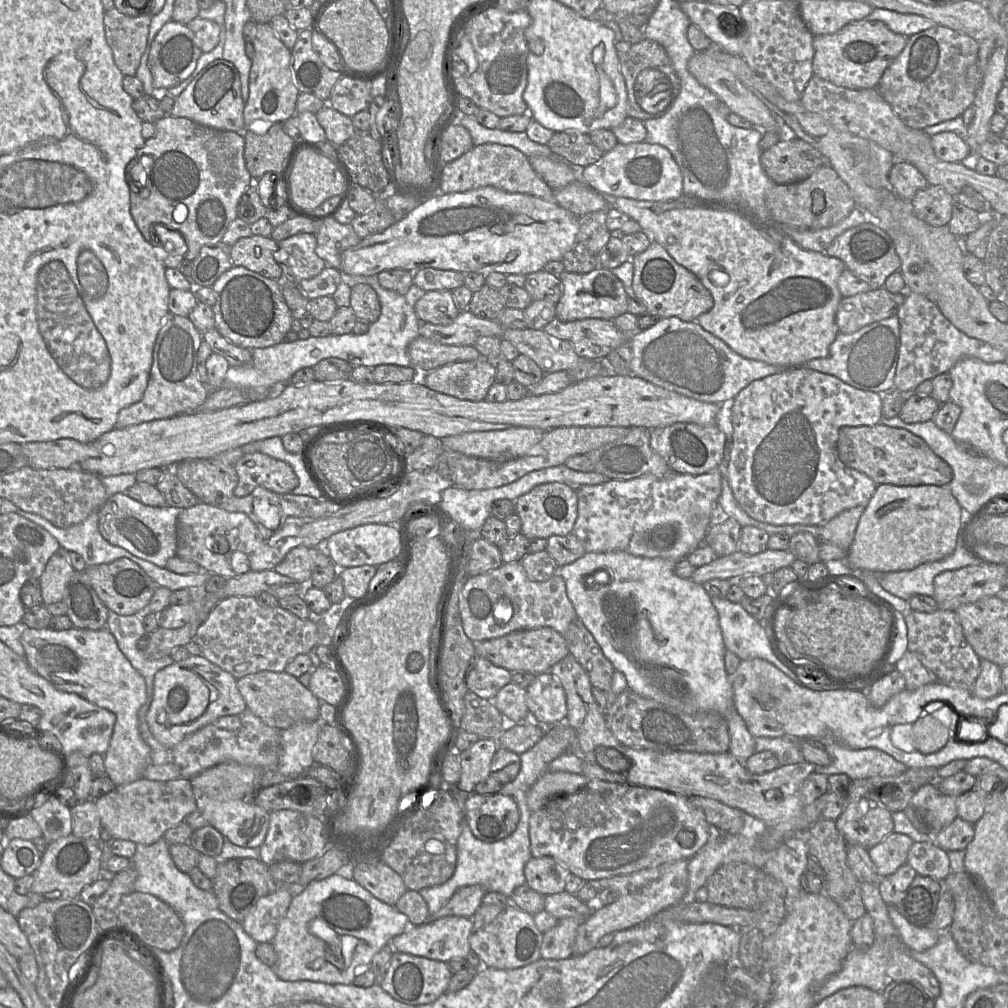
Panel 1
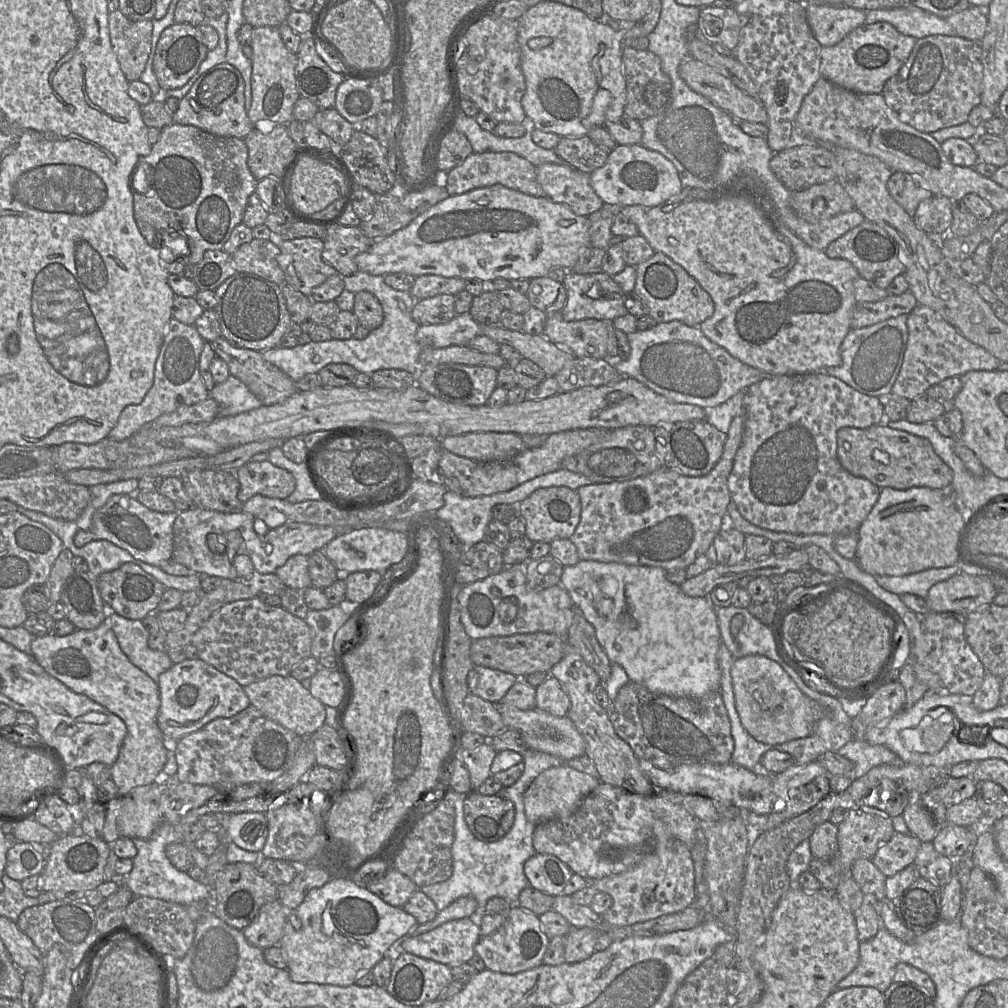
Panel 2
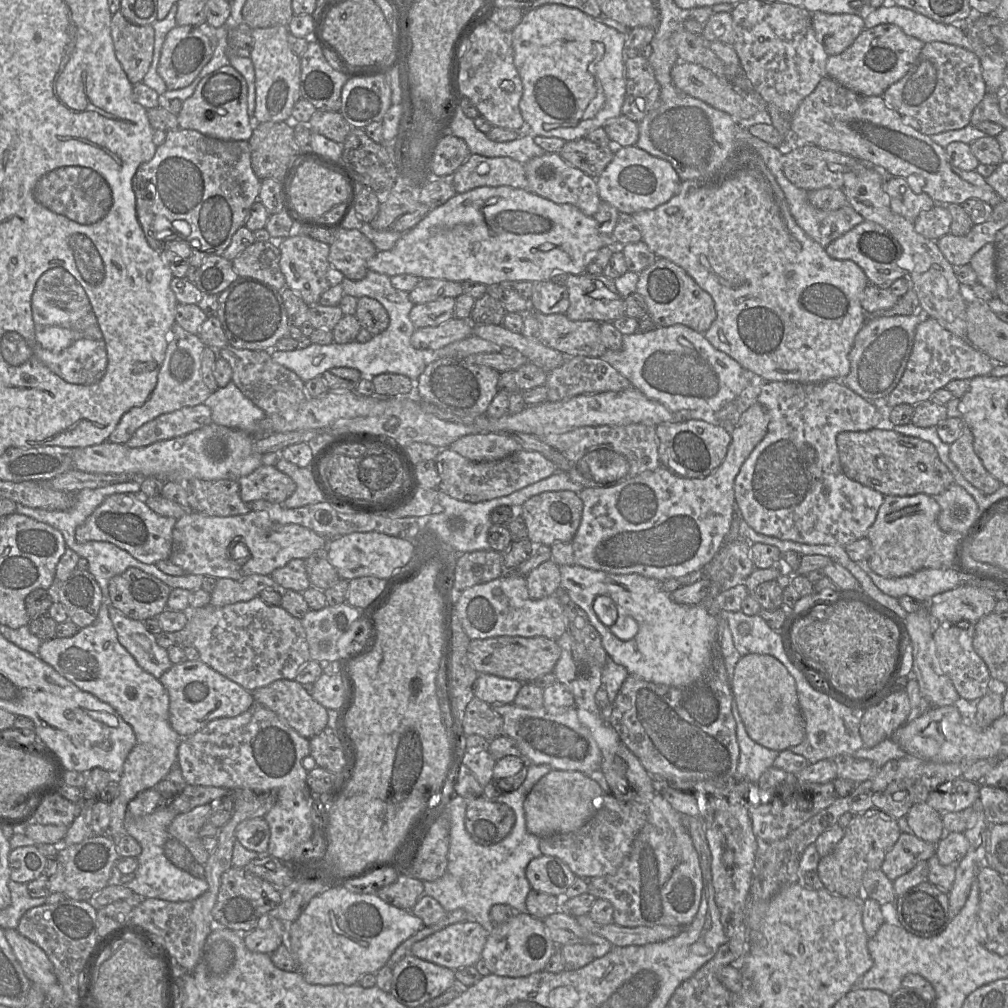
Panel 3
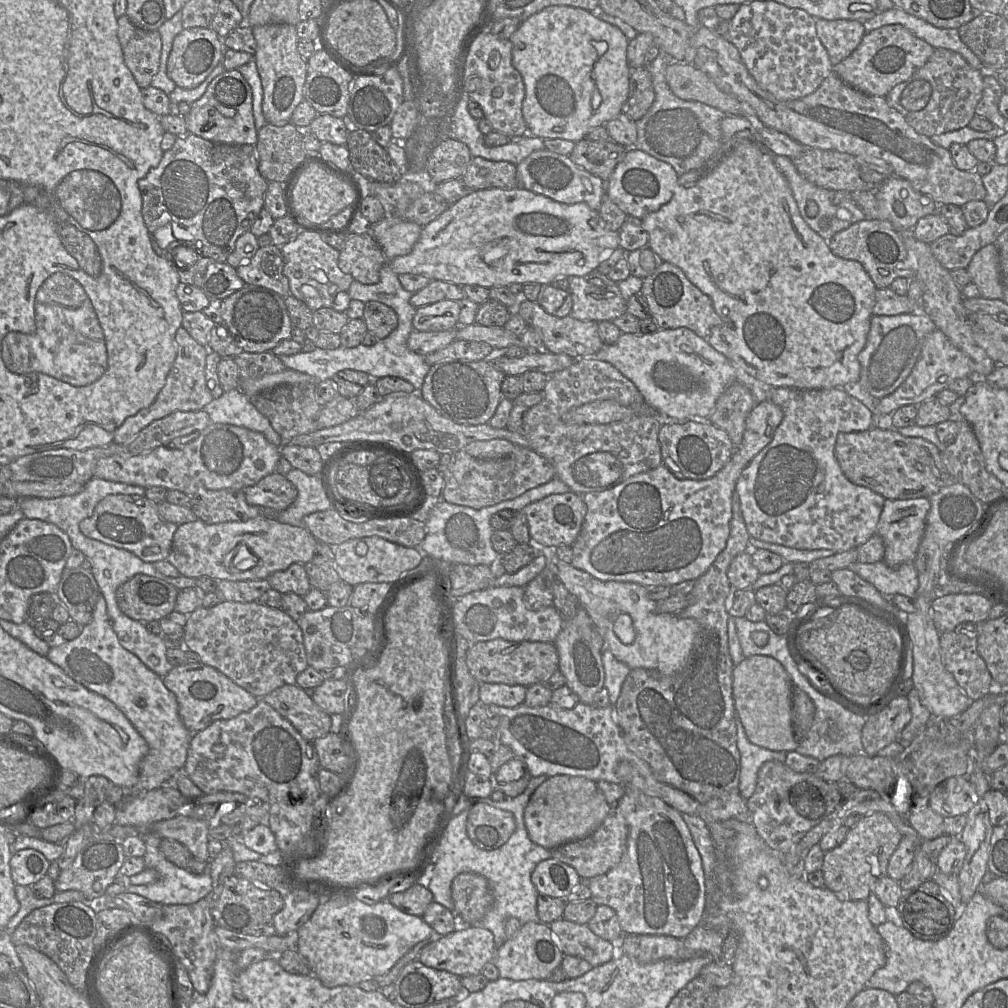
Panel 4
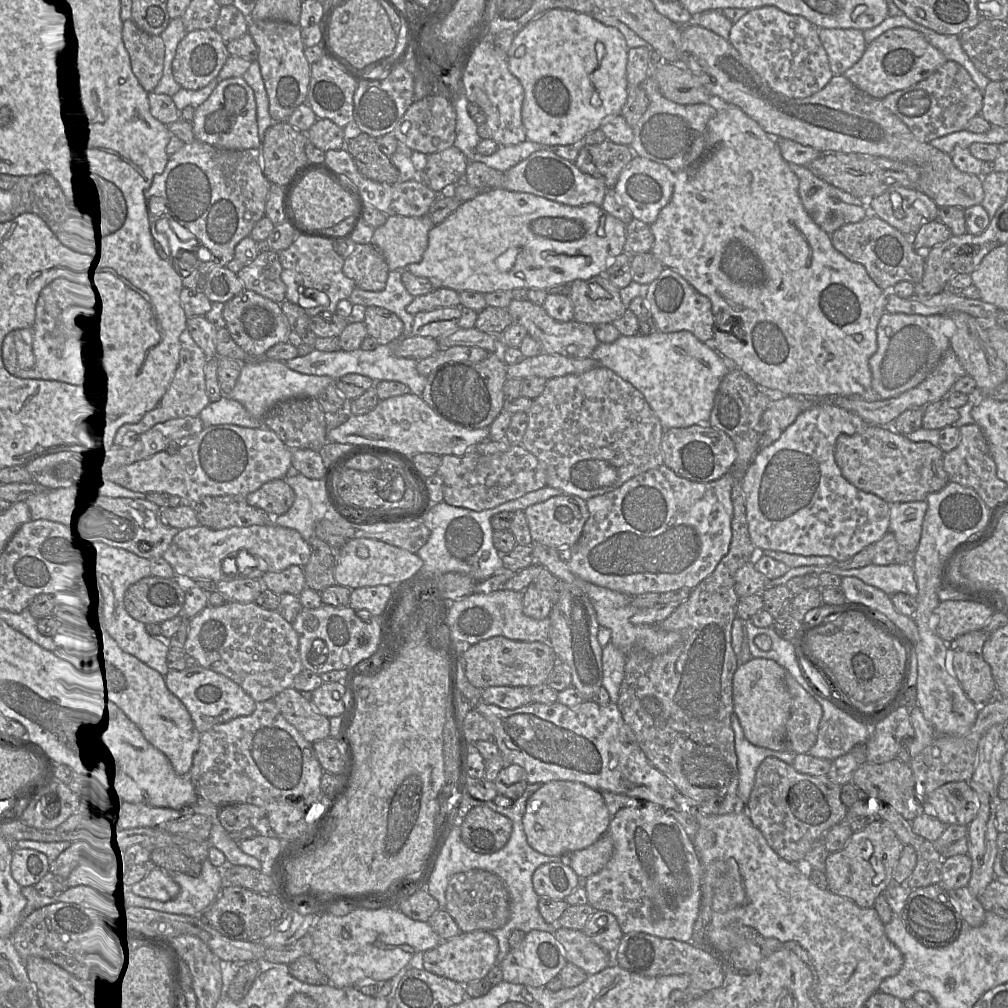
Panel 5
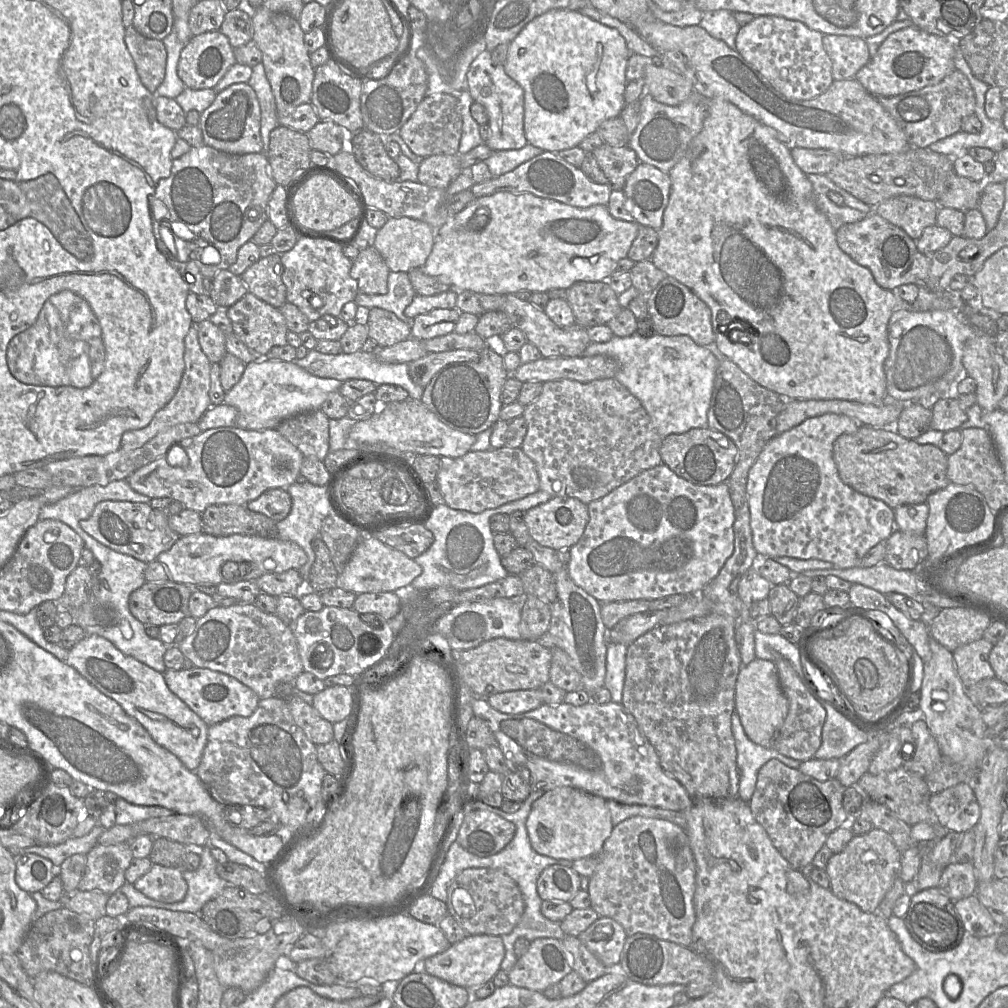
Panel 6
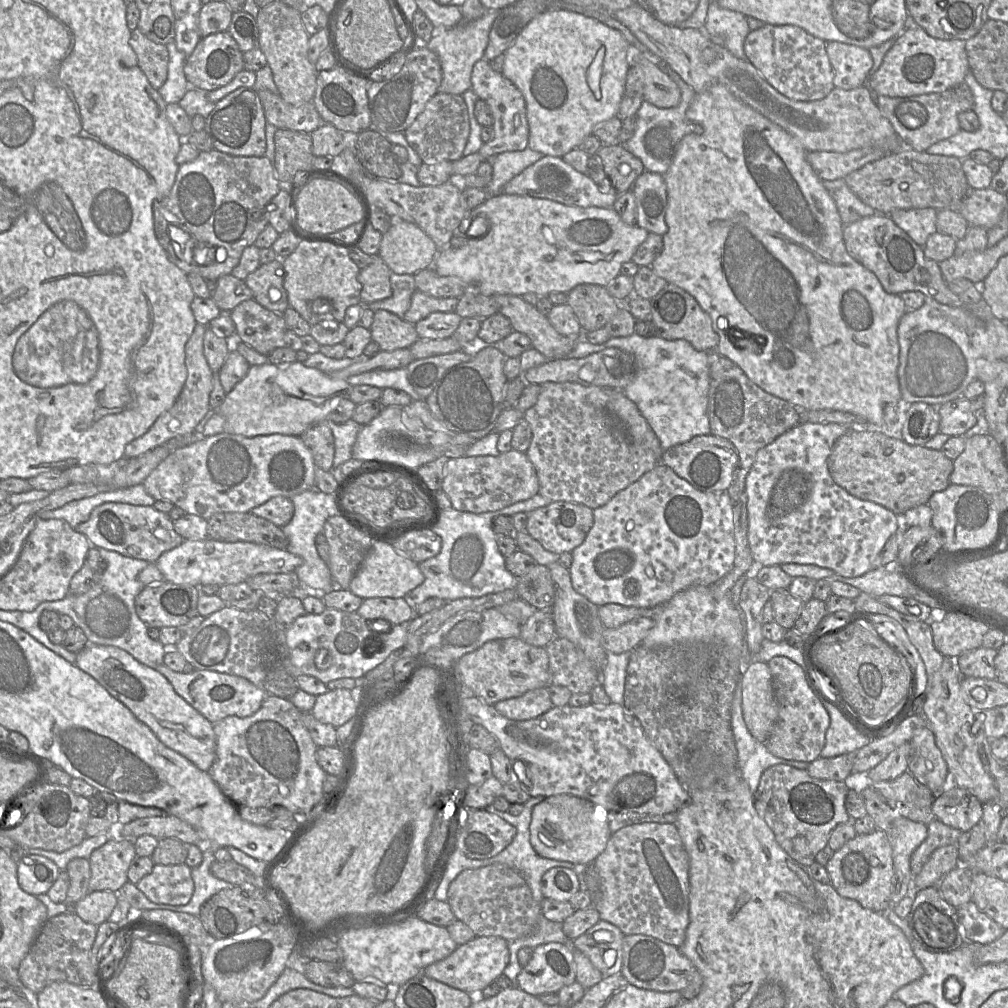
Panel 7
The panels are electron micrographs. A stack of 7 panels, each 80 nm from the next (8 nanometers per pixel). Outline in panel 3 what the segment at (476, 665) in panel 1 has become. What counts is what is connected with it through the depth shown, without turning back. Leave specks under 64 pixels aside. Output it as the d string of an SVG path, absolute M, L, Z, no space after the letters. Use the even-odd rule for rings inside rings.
M478 674L474 684L474 695L489 705L494 703L513 704L524 683L491 674Z

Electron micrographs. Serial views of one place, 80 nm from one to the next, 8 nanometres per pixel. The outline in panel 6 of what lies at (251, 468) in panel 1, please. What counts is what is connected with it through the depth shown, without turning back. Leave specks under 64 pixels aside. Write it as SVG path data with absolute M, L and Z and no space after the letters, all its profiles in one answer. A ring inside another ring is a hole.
M271 488L246 505L249 510L264 514L275 522L278 522L285 519L290 513L292 499L287 490L283 488Z

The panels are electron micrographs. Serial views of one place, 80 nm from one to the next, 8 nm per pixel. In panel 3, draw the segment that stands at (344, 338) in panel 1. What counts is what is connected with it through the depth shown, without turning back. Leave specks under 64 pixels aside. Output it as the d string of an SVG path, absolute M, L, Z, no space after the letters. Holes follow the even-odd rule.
M367 271L366 276L361 280L350 280L344 278L341 283L344 295L360 297L370 297L377 300L385 308L389 316L389 325L386 330L380 334L374 335L368 342L359 343L356 340L351 343L337 344L335 342L329 345L311 344L304 349L295 349L293 351L270 350L271 358L274 362L295 372L305 383L331 369L338 367L348 367L357 369L362 377L372 378L383 373L401 374L413 382L416 382L431 361L429 354L414 348L411 345L410 338L416 328L409 319L410 311L414 304L409 299L409 292L394 288L390 277L375 272ZM233 381L211 393L204 404L212 411L212 423L261 436L259 422L266 417L265 412L248 399Z

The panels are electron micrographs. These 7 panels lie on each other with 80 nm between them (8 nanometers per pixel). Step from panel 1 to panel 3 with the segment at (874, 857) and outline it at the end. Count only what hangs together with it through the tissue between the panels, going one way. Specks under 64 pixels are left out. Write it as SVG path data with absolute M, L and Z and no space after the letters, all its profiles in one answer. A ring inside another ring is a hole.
M901 832L894 846L887 852L881 870L893 882L918 862L927 861L935 852L936 844L923 841L911 832Z

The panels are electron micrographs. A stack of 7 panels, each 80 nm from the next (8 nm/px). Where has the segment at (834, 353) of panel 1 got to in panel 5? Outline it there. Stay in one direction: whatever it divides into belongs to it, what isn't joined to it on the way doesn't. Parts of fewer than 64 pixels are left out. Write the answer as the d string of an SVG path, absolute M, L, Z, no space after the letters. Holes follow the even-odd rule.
M885 312L877 326L877 350L869 360L871 386L878 399L890 399L916 387L950 348L955 325L947 315Z

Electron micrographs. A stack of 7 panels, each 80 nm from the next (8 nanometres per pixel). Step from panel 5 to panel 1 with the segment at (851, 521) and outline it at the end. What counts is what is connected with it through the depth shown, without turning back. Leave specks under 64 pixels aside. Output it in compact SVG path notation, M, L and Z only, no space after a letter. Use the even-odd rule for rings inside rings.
M806 367L784 369L765 378L755 380L742 389L733 400L730 447L728 447L728 481L734 497L745 512L755 520L773 525L823 525L841 512L857 506L865 506L873 496L877 484L865 474L843 464L838 456L837 441L842 427L873 426L882 419L882 395L850 386L835 376L811 370Z

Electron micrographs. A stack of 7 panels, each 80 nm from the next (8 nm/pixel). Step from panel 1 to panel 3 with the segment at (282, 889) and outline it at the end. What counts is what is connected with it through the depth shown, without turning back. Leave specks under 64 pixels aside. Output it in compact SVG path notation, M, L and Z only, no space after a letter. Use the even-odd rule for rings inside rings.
M274 913L261 917L258 927L244 935L246 948L270 955L280 945L284 945L284 923Z

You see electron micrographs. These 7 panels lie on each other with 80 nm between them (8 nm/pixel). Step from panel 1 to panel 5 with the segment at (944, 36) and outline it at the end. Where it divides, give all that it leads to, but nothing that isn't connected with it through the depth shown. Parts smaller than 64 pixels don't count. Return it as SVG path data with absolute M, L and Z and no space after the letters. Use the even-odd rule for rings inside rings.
M947 60L928 78L902 90L895 91L881 101L921 142L966 129L971 118L980 114L983 94L967 70L959 63Z

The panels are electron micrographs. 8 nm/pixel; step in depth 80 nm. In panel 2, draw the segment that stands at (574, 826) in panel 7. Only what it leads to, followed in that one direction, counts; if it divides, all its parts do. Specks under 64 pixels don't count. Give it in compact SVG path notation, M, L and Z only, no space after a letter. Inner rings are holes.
M559 763L538 775L526 790L524 794L526 817L535 826L545 821L567 818L600 783L601 781L593 776Z

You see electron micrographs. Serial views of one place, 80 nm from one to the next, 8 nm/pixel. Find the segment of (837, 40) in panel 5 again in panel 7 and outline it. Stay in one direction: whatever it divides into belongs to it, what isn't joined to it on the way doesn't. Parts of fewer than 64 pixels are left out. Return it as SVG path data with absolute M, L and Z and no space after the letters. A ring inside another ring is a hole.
M837 41L826 42L825 48L833 69L834 87L850 90L867 85L873 66L867 49Z

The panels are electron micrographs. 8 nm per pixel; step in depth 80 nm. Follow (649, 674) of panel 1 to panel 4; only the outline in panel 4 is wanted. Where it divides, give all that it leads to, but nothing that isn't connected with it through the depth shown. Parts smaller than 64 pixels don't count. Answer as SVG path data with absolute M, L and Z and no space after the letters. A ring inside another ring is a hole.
M541 548L541 552L546 558L546 568L577 598L579 605L586 610L605 641L605 648L613 654L616 660L626 664L630 669L643 668L666 676L675 675L685 669L699 644L701 626L697 620L684 618L678 614L659 612L657 601L649 597L647 587L631 582L601 581L587 572L561 561L556 555L555 549Z

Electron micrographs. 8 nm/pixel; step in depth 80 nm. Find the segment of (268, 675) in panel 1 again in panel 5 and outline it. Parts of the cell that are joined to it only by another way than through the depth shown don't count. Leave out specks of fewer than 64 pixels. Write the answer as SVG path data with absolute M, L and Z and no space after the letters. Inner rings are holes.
M293 687L286 688L273 699L282 716L310 743L330 734L329 718L320 714L312 702Z

